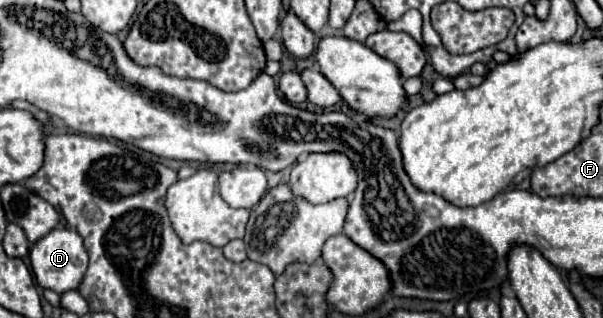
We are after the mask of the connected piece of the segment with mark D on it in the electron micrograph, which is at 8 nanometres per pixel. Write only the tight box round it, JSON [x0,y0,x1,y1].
[29,227,87,293]

